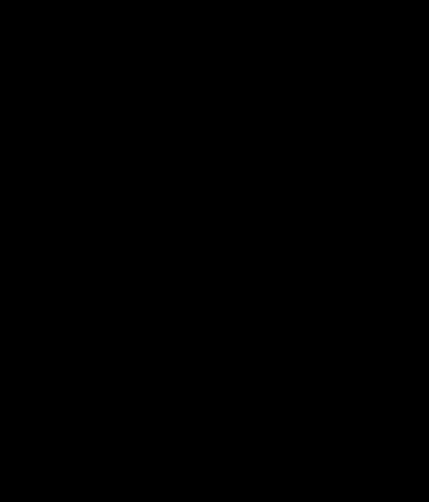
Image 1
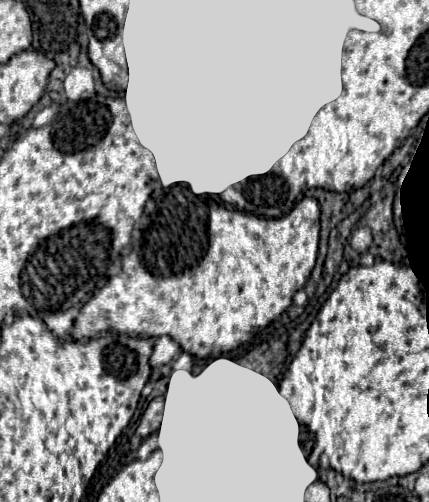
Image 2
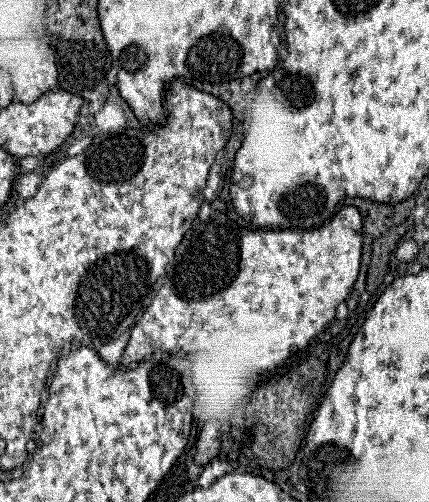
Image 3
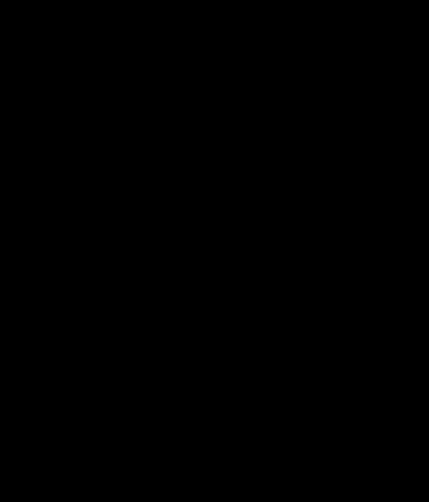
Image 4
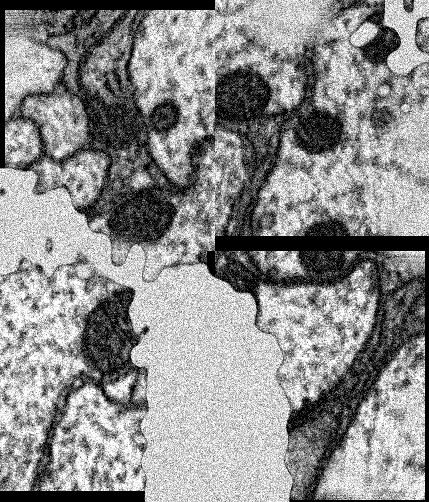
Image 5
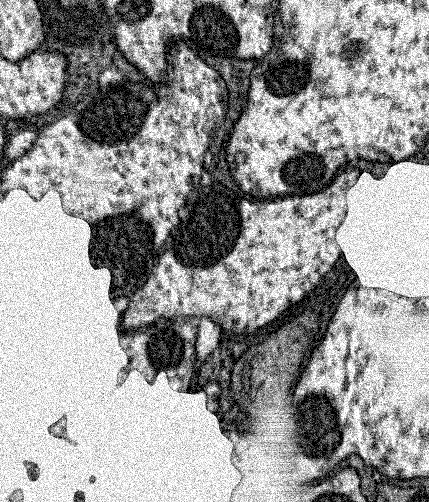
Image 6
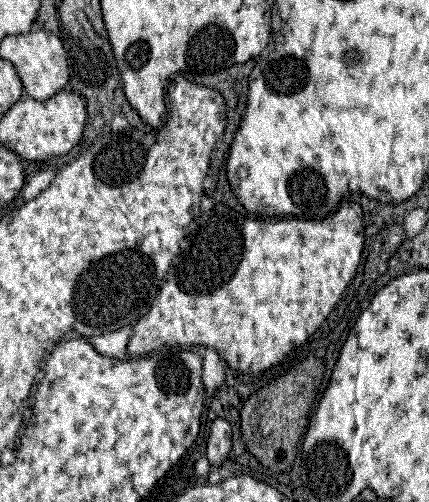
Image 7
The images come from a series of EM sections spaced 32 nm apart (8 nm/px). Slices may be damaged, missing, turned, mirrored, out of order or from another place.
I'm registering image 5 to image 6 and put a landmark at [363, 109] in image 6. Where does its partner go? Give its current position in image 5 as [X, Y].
[387, 183]

